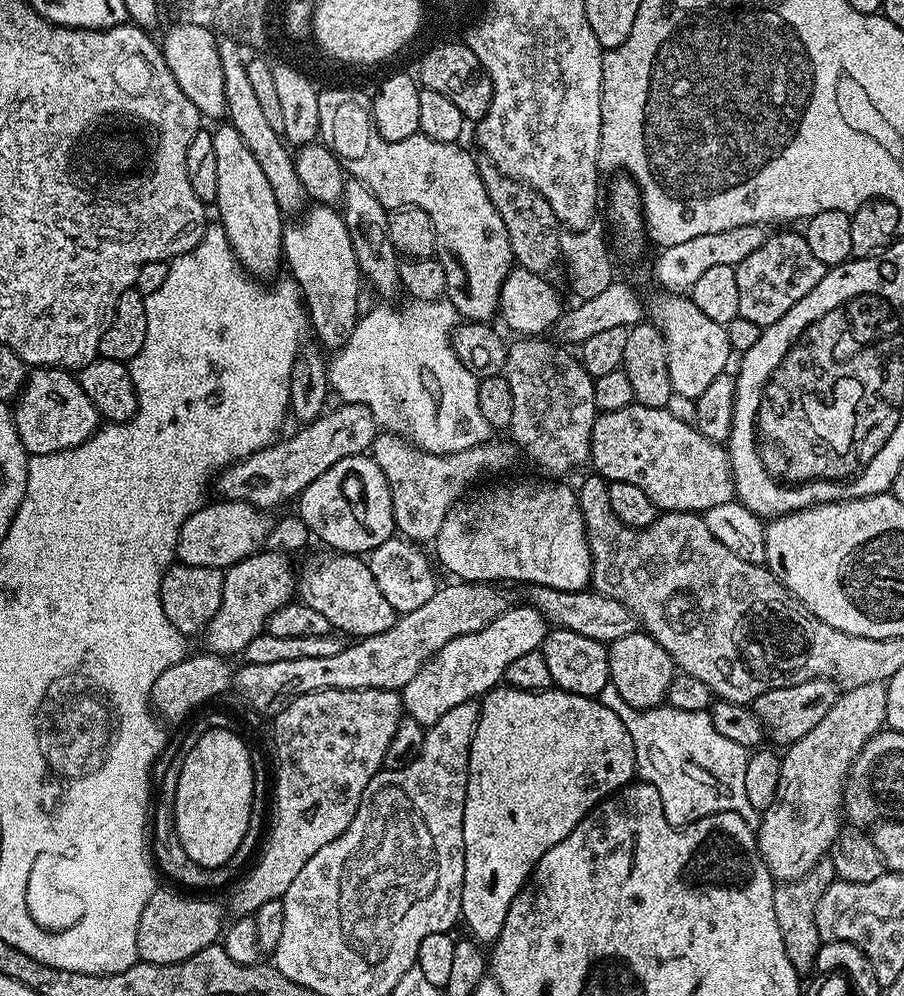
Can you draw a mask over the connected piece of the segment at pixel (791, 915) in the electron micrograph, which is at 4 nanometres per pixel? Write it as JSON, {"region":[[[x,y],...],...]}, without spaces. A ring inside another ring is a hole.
{"region":[[[825,858],[814,862],[814,866],[802,878],[785,880],[776,884],[774,890],[774,918],[778,918],[778,930],[782,930],[782,942],[786,946],[786,956],[794,966],[794,970],[801,974],[810,973],[816,967],[816,955],[821,946],[818,934],[816,911],[818,902],[822,902],[822,894],[837,880],[834,862]]]}

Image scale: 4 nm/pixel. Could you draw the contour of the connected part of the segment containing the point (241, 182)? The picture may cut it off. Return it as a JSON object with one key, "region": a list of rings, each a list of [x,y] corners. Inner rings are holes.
{"region":[[[227,122],[217,128],[220,129],[215,129],[212,137],[218,161],[218,194],[214,208],[220,211],[219,227],[226,230],[228,244],[245,270],[257,278],[275,277],[284,258],[285,221],[278,202],[274,202],[274,190],[270,190],[270,182],[266,182],[266,174],[262,174],[254,154],[246,150],[242,134]]]}

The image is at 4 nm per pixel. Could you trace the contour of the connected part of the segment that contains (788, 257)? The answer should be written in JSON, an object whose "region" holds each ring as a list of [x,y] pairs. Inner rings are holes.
{"region":[[[796,231],[776,232],[773,236],[772,233],[765,235],[762,246],[758,246],[758,250],[754,250],[746,258],[742,258],[742,262],[736,265],[735,269],[738,278],[739,316],[747,318],[749,322],[754,322],[763,330],[774,322],[778,322],[778,318],[782,318],[782,314],[786,314],[786,310],[790,310],[790,306],[802,302],[802,298],[806,298],[806,294],[810,294],[810,290],[814,290],[814,286],[818,286],[818,282],[822,282],[826,266],[822,262],[818,262],[818,257],[810,251],[806,238]]]}

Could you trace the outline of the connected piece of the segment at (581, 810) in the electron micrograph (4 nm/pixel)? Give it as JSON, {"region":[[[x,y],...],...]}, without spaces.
{"region":[[[497,686],[483,697],[480,704],[480,717],[476,733],[470,746],[470,766],[468,767],[468,789],[466,790],[466,810],[464,811],[464,881],[462,882],[462,906],[460,915],[463,923],[468,923],[468,928],[473,937],[481,945],[491,946],[496,943],[498,934],[502,932],[502,926],[506,922],[506,914],[510,910],[510,902],[524,889],[524,883],[531,876],[536,863],[582,818],[591,808],[595,808],[602,800],[607,800],[612,793],[624,787],[637,775],[636,755],[634,754],[634,742],[630,738],[630,730],[622,726],[622,718],[614,714],[614,710],[600,703],[599,699],[590,696],[579,696],[559,690],[545,690],[543,692],[520,692],[517,688]]]}

